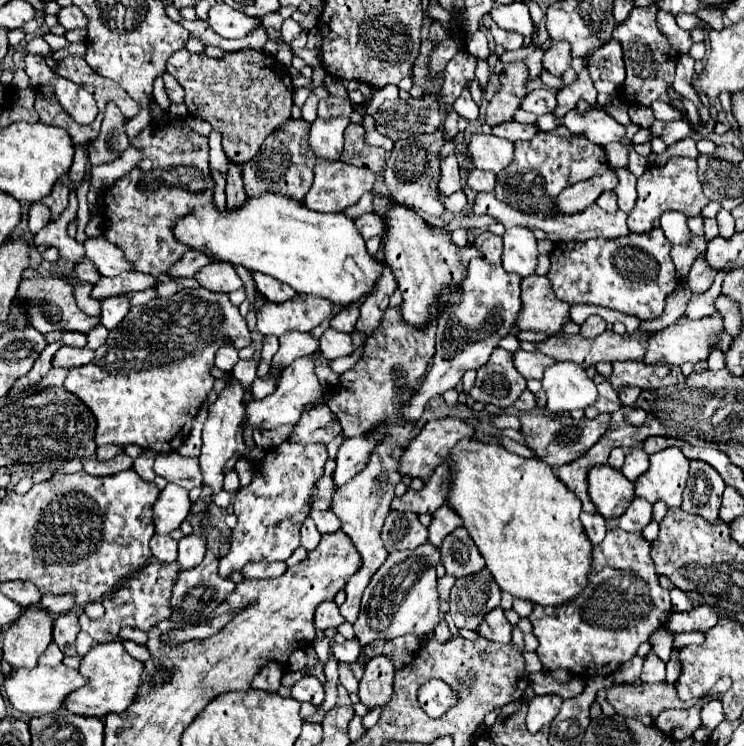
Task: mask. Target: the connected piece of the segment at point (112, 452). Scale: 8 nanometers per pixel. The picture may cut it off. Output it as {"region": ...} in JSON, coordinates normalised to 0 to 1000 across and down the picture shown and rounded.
{"region":[[[144,597],[130,599],[130,614],[134,618],[142,618],[153,614],[157,609],[165,606],[165,599],[159,597]]]}

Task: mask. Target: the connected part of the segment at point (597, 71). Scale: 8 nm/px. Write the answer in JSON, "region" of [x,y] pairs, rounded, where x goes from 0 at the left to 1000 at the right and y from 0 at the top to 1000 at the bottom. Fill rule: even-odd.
{"region":[[[821,54],[819,59],[808,62],[802,70],[792,75],[792,99],[794,107],[819,107],[829,115],[837,113],[840,107],[840,83],[837,83],[837,70],[835,59],[829,54]]]}

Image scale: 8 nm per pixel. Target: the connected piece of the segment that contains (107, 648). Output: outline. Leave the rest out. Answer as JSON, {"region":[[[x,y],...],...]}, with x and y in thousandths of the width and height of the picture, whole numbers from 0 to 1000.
{"region":[[[141,861],[141,863],[128,863],[109,885],[106,901],[112,906],[120,906],[120,917],[114,922],[106,922],[103,928],[98,928],[98,933],[93,933],[93,938],[87,938],[87,949],[109,957],[109,960],[130,960],[130,962],[141,962],[144,957],[155,954],[163,957],[168,954],[168,949],[173,949],[173,944],[181,941],[187,922],[192,920],[192,901],[195,893],[192,887],[181,885],[165,866],[165,861]]]}

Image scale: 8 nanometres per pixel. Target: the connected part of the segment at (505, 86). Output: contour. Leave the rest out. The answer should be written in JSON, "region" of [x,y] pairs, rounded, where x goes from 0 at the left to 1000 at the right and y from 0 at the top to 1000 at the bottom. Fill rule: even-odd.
{"region":[[[668,80],[665,99],[673,105],[673,121],[663,129],[652,150],[652,164],[663,169],[690,161],[690,153],[700,145],[700,137],[708,126],[706,110],[711,105],[706,83],[676,86],[673,80]]]}

